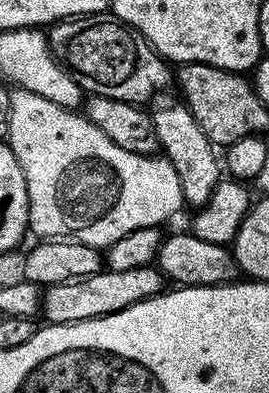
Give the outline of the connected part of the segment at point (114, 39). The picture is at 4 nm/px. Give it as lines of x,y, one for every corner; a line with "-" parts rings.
80,16
56,22
46,31
51,53
65,63
75,75
80,86
88,95
100,94
113,100
125,100
136,104
147,104
151,94
159,94
167,85
172,85
173,70
166,58
158,54
147,43
147,38
132,26
126,26
114,16

